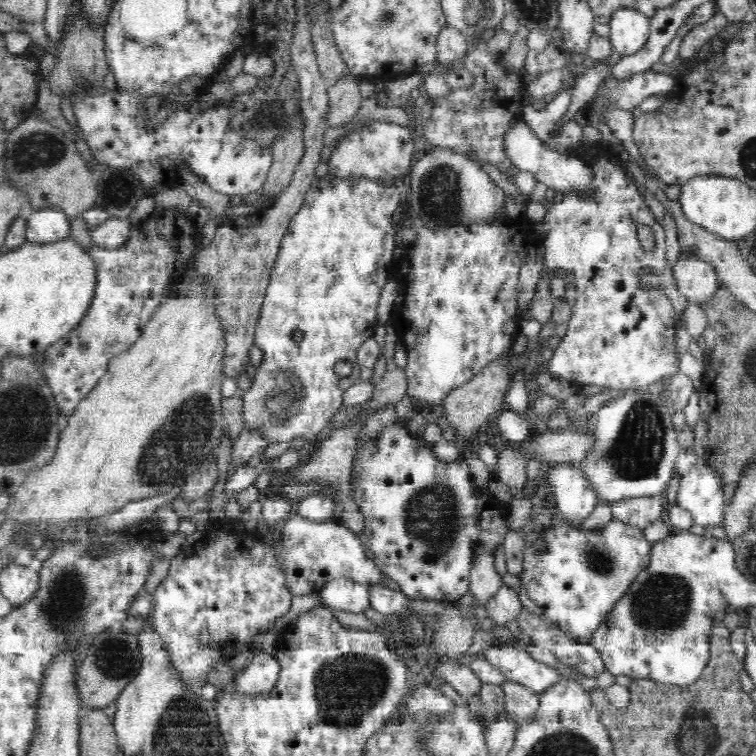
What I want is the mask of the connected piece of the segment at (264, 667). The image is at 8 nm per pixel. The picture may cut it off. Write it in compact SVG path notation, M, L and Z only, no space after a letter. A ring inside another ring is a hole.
M263 651L262 653L259 653L257 657L253 657L252 662L246 666L246 668L236 671L233 687L218 690L240 692L240 695L260 695L262 692L268 692L276 686L281 670L281 663L275 659L274 654L269 651Z

